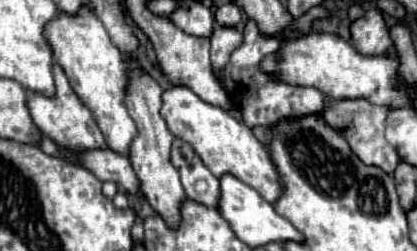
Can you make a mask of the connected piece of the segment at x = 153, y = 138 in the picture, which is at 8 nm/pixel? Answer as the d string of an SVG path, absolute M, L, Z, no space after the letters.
M147 73L143 75L135 75L129 89L127 89L127 109L139 129L139 135L133 139L131 143L131 165L141 181L141 189L149 201L149 205L155 209L157 215L161 215L167 223L169 229L179 229L181 225L181 209L185 203L185 191L183 185L179 181L179 173L177 169L171 165L169 161L169 149L171 149L171 141L173 141L173 133L169 131L165 119L161 117L161 95L163 89L157 85L157 81L153 77L149 77Z

